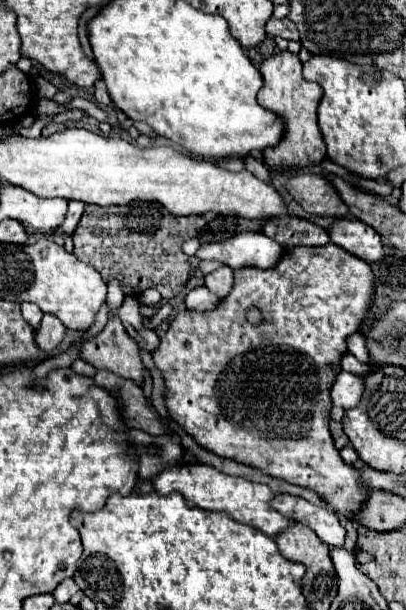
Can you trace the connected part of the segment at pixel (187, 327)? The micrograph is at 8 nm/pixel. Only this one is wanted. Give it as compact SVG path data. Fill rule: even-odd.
M327 244L327 246L317 246L317 248L305 248L305 246L297 246L291 248L289 252L285 252L285 256L281 258L277 268L271 270L257 270L257 268L239 268L235 270L235 286L231 290L231 294L227 298L223 298L223 302L211 310L211 312L193 312L193 310L183 310L171 324L171 328L167 330L167 334L161 338L161 344L157 348L157 352L153 354L153 362L155 366L163 372L165 378L165 400L167 400L167 410L171 414L171 418L201 446L207 448L209 452L221 456L221 458L229 458L235 462L241 462L245 466L253 466L263 470L265 474L273 476L273 478L281 478L289 484L301 486L301 488L309 488L313 490L317 496L321 496L329 510L343 514L345 518L353 520L353 514L361 510L363 502L369 496L369 490L365 488L361 474L353 468L347 466L341 456L339 450L333 444L331 432L329 432L329 410L331 410L331 398L329 398L329 390L337 378L337 374L341 372L341 356L347 352L347 336L357 332L365 312L369 310L373 298L373 276L371 276L371 268L365 260L349 254L347 250L335 246L335 244ZM249 308L259 308L261 310L261 324L253 326L251 322L247 322L247 310Z

